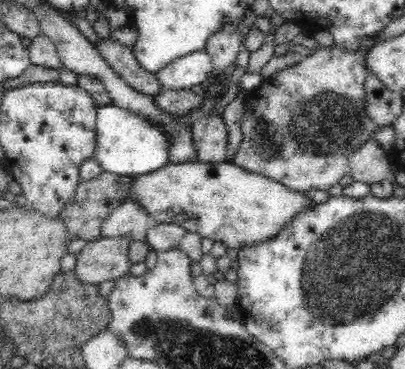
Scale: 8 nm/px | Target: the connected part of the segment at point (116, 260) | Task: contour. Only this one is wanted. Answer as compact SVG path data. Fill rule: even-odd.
M130 236L96 239L76 254L76 270L81 282L101 284L116 281L130 273L133 264L128 258L128 247L132 243Z

